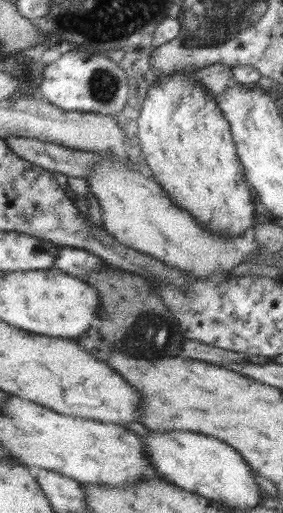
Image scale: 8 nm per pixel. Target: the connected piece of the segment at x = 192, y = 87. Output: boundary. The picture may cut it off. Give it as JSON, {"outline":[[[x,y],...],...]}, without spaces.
{"outline":[[[193,69],[193,72],[173,72],[169,77],[161,77],[159,82],[155,86],[149,88],[150,92],[147,96],[147,101],[143,110],[141,110],[141,116],[139,121],[139,148],[144,156],[144,163],[150,168],[152,172],[153,179],[158,182],[159,185],[163,187],[169,194],[169,197],[178,205],[181,209],[192,213],[195,219],[201,225],[204,225],[205,229],[209,231],[214,231],[219,235],[224,235],[225,237],[233,237],[234,235],[246,235],[250,229],[255,226],[255,205],[253,205],[253,199],[251,199],[251,189],[249,189],[250,183],[247,183],[245,179],[246,169],[243,167],[242,161],[239,159],[238,146],[234,142],[234,134],[232,133],[231,123],[227,118],[221,108],[219,108],[218,102],[215,101],[213,96],[209,95],[207,88],[195,80],[195,73],[200,69]]]}

